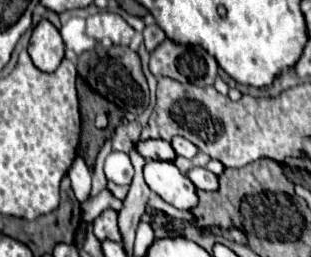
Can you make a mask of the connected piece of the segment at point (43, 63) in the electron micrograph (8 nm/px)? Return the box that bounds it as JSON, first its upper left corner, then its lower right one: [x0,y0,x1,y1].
[29,19,65,73]

